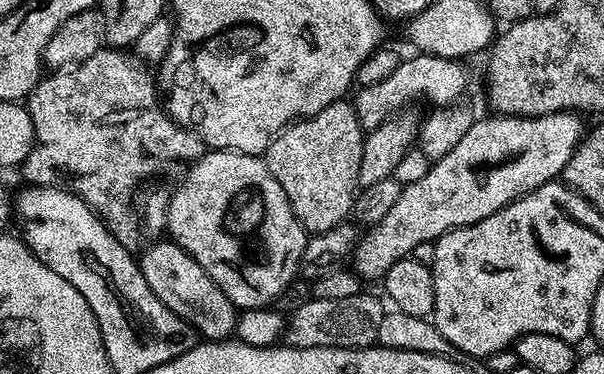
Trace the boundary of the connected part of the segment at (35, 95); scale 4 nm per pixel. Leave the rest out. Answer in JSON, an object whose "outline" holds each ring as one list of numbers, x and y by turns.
{"outline":[[100,49,97,53,93,53,93,57,75,64,74,67,59,69,51,73,51,76,48,74,46,77,40,78,39,84,32,89,25,100,27,112,30,113,33,121,35,144,27,160,21,164,24,179,22,182,32,187,62,187,64,191,71,191,77,197,81,197,91,206,92,211,106,223,107,228,113,233,113,237,117,237,117,241,121,241,121,245,125,245,125,249,132,253,142,253,144,249,152,247,153,244,164,238,167,230,167,211,171,208,173,184,180,172,188,166,183,157,194,157,196,160,205,153,205,144,200,141,198,135,175,122,167,114,164,104,161,102,161,91,157,86,156,76,152,72,151,76,147,70,149,70,148,64,134,53,128,53,123,49]]}

